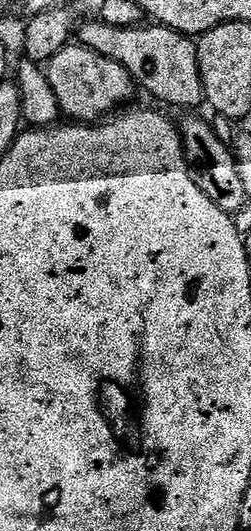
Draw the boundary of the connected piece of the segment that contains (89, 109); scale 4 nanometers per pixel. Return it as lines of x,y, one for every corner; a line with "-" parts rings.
81,45
63,47
48,60
46,74
61,112
72,118
69,120
84,125
91,125
119,112
129,102
127,99
131,97
134,88
133,77
122,64

